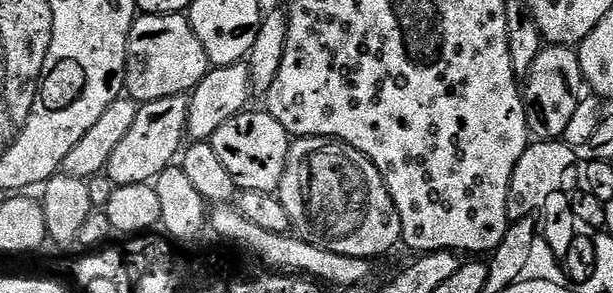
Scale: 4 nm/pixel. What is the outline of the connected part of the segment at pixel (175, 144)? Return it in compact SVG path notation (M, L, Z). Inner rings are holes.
M169 95L165 99L153 99L139 105L137 119L129 127L129 135L117 143L105 170L109 179L120 185L145 185L154 182L180 156L185 145L187 116L190 100L184 95Z

